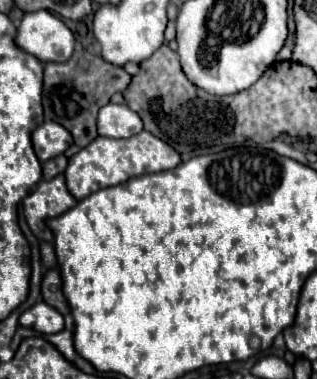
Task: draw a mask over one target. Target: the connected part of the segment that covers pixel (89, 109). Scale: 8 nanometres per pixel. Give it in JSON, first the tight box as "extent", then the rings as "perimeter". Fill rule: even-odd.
{"extent":[43,48,131,148],"perimeter":[[[77,48],[77,52],[67,62],[45,64],[45,78],[43,78],[45,118],[63,124],[71,132],[75,144],[79,148],[85,148],[91,140],[99,136],[97,134],[99,108],[109,104],[115,92],[125,92],[129,84],[131,76],[123,68],[105,62],[101,56],[93,56],[83,48]]]}

